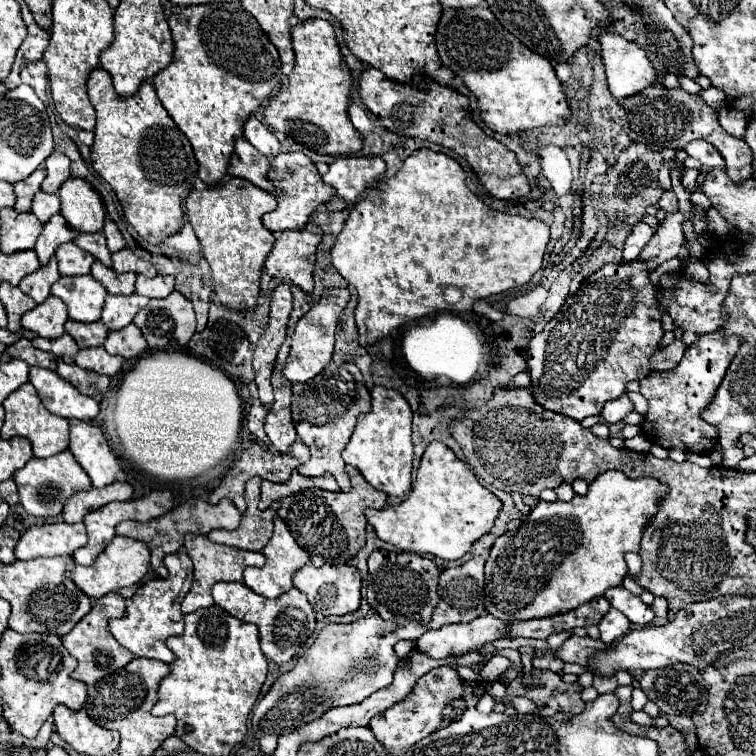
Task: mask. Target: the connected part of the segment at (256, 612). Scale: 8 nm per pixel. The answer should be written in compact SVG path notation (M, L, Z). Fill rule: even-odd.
M219 582L213 586L211 594L215 598L215 604L225 608L231 616L257 624L261 636L261 650L275 664L289 662L307 642L307 638L315 632L315 610L307 602L307 596L297 588L291 588L287 594L269 600L255 594L243 582Z

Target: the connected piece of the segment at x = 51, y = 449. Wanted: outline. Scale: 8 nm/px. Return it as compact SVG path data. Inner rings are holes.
M27 382L21 388L17 388L15 392L11 392L5 398L3 408L5 408L5 424L1 428L1 438L3 440L9 440L13 436L29 438L31 446L33 446L33 454L37 458L49 458L53 454L59 454L61 450L67 450L67 444L69 444L69 420L51 414L41 404L41 400L37 396L37 390L33 388L31 382Z

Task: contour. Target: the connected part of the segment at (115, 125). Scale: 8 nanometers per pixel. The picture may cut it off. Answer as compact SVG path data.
M95 68L87 80L87 92L97 110L97 132L91 148L93 168L113 188L127 222L141 238L159 246L183 228L181 204L197 178L193 148L159 102L153 84L143 84L133 96L121 98L113 90L111 76L103 68Z

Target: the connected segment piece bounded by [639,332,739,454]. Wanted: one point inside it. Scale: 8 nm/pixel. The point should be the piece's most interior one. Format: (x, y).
(676, 398)

